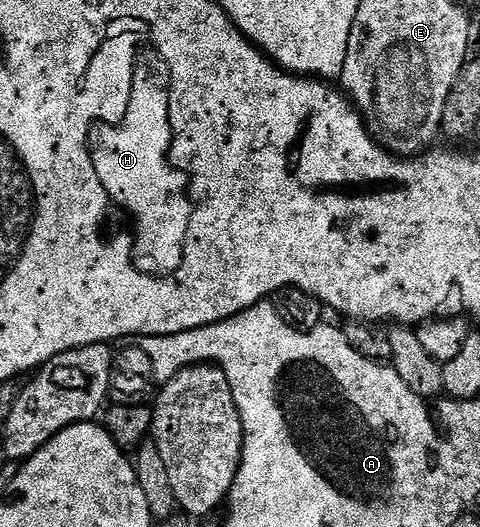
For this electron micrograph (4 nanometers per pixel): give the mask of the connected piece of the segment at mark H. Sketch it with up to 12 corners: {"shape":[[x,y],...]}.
{"shape":[[145,65],[123,121],[91,136],[103,189],[137,222],[135,266],[187,255],[194,200],[169,164],[169,91]]}

